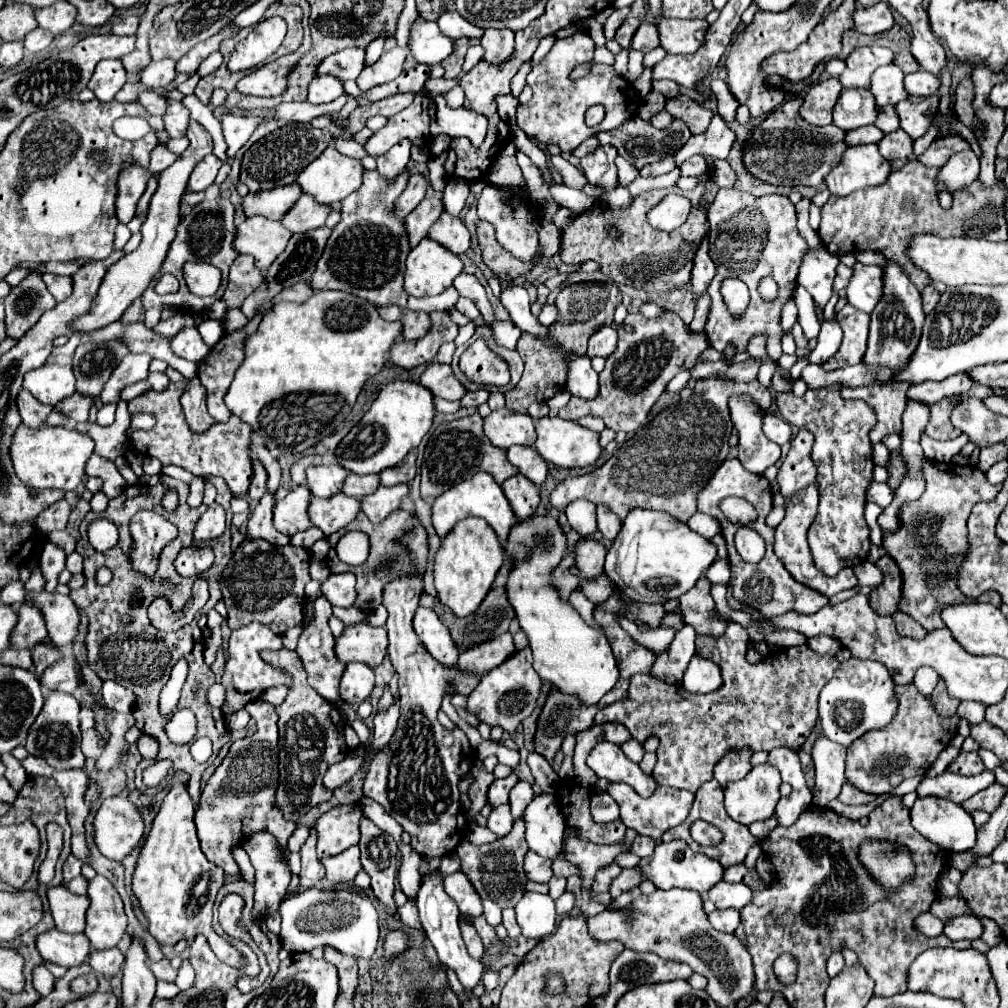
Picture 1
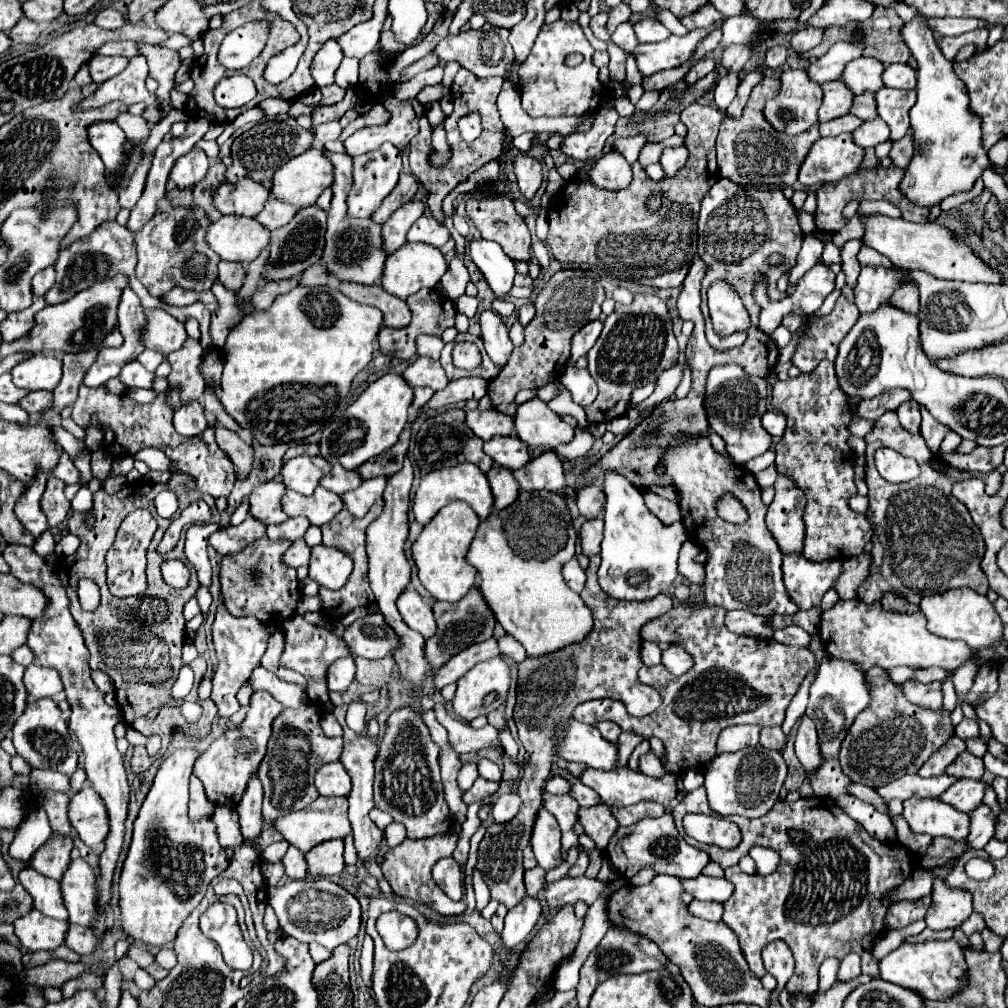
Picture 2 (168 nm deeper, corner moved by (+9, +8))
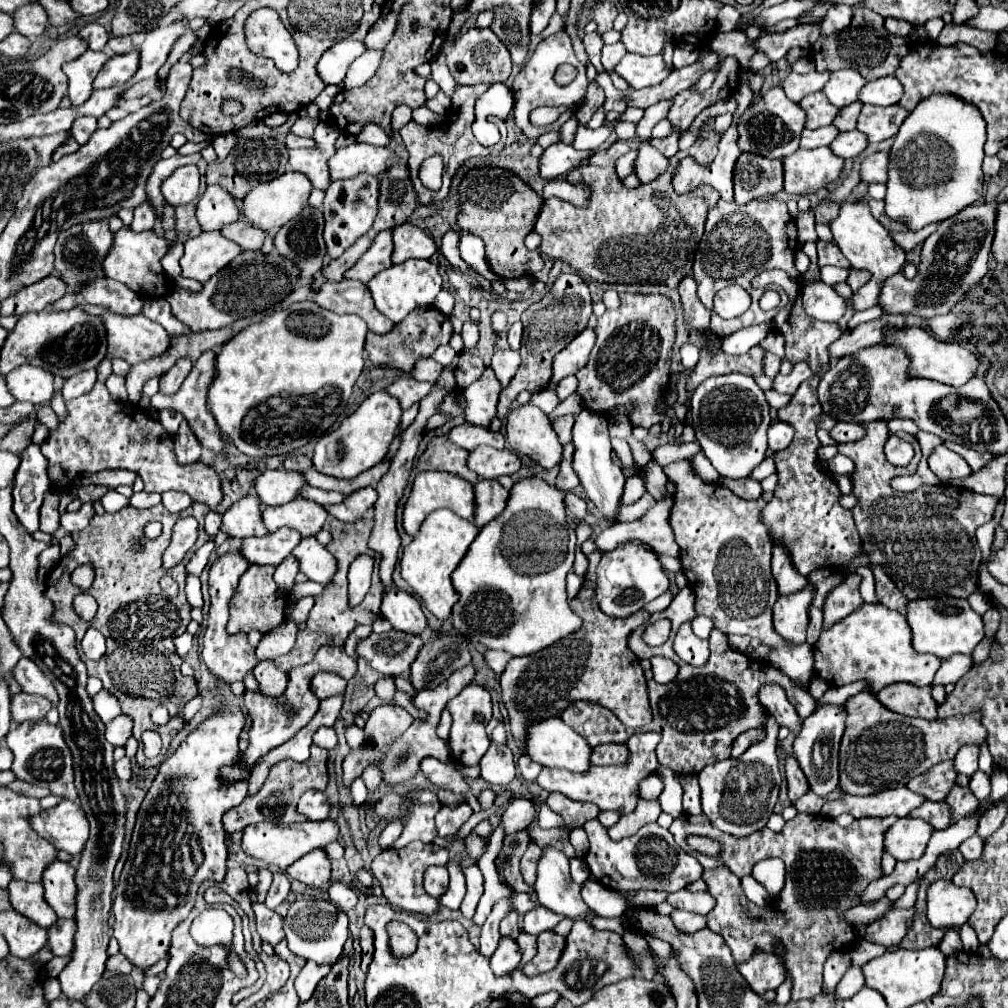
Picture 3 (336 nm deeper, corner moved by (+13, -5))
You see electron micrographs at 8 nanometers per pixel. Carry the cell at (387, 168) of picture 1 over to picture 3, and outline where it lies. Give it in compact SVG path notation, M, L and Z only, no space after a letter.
M360 173L358 177L334 181L334 185L326 189L322 213L326 219L324 241L330 257L340 257L360 235L372 227L378 213L378 181L380 177L376 175L370 177L370 173Z

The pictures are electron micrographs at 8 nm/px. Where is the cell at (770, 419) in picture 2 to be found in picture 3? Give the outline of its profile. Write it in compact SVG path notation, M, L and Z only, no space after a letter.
M772 423L770 429L768 429L768 447L772 451L780 451L780 449L786 449L790 445L794 437L794 429L790 429L788 423Z

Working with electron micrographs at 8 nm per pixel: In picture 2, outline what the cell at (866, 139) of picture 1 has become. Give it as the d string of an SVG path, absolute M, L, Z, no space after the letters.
M840 116L834 118L830 122L822 122L820 124L820 136L838 136L842 132L852 132L854 128L858 128L858 124L862 124L856 116Z

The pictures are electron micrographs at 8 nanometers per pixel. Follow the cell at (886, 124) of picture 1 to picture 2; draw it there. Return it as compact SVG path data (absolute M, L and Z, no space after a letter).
M864 92L860 96L854 96L850 114L858 116L860 120L874 120L878 116L876 108L874 108L874 94L872 92Z

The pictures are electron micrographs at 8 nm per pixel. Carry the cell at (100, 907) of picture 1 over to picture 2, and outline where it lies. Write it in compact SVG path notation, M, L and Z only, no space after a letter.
M78 858L68 864L68 870L64 872L64 876L60 880L60 892L62 892L64 906L70 914L68 922L90 926L90 916L94 916L94 870L90 868L90 864L86 860Z

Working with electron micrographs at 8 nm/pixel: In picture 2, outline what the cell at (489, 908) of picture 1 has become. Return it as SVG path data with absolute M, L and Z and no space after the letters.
M476 868L472 872L472 888L474 888L474 896L476 896L476 910L482 910L490 900L490 892L488 892L488 884L484 882L480 870L476 870Z

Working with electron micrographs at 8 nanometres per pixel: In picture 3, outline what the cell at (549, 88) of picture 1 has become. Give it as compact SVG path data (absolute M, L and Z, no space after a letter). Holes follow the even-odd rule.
M560 31L560 33L556 33L556 35L550 35L550 37L542 39L542 41L536 45L532 57L522 65L520 73L516 73L516 77L514 77L512 93L514 93L514 123L516 123L516 127L526 135L526 139L536 141L542 133L546 133L546 131L552 129L552 127L534 127L534 125L530 123L530 111L536 109L536 107L542 107L542 105L550 105L550 107L566 107L566 111L564 111L564 113L560 115L560 119L556 121L556 129L560 129L560 127L574 115L574 109L576 109L578 101L584 99L586 87L588 87L586 67L576 59L574 49L572 49L572 41L570 41L568 33L566 33L566 31ZM560 63L570 63L570 65L574 65L574 67L578 69L578 77L576 77L570 85L566 85L566 87L562 87L562 85L558 85L558 83L554 81L554 71L556 71L556 67L558 67Z

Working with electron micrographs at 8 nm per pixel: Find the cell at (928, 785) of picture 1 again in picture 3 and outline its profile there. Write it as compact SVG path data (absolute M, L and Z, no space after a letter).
M908 787L882 791L882 793L876 793L876 795L868 795L868 797L856 797L856 795L846 793L842 799L826 803L822 807L820 815L828 817L828 819L834 819L842 813L850 813L856 819L888 817L888 815L906 817L906 815L910 815L912 809L916 809L924 801L926 801L926 797L910 791Z

